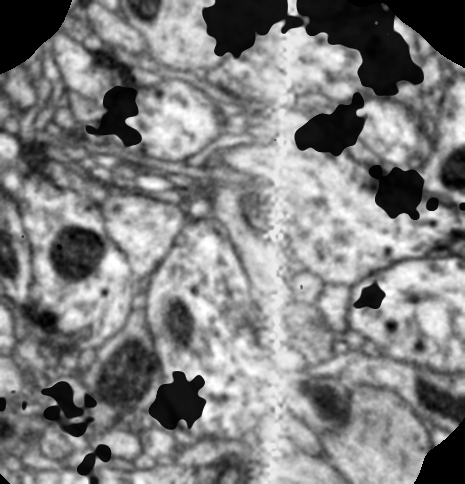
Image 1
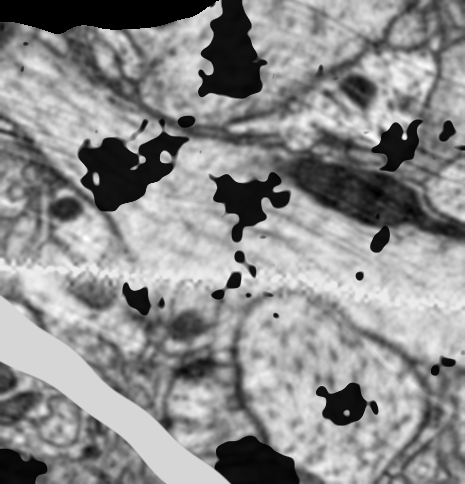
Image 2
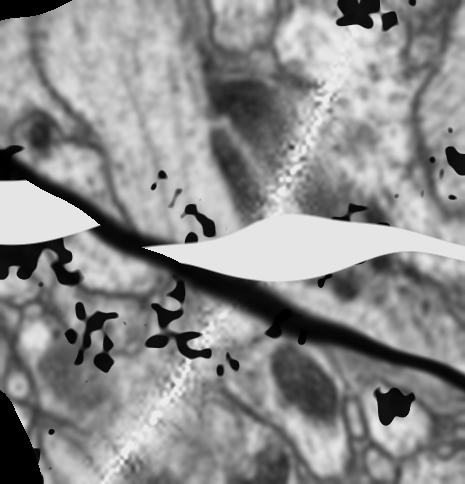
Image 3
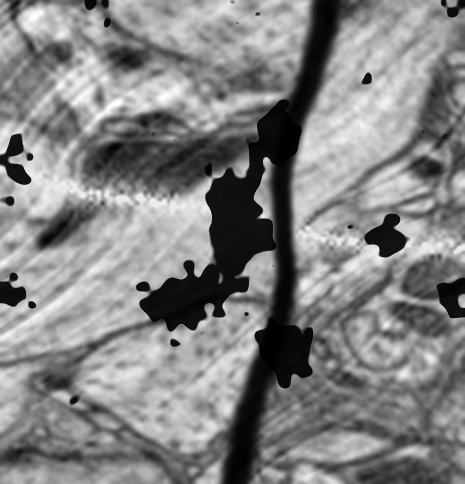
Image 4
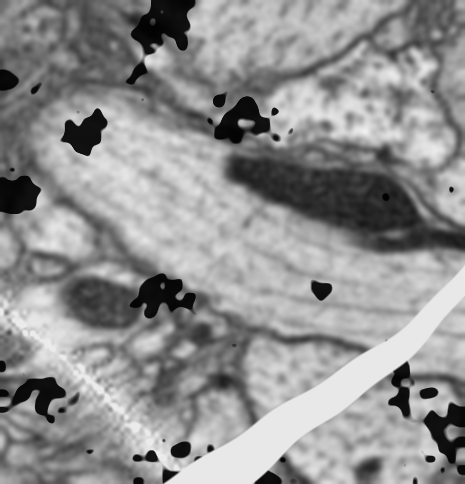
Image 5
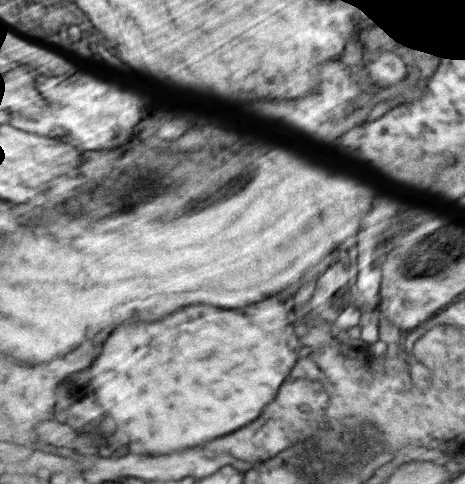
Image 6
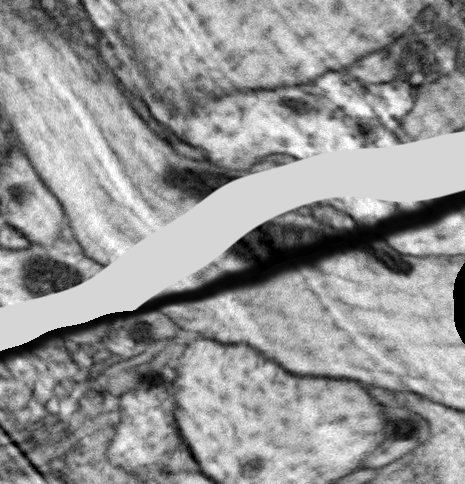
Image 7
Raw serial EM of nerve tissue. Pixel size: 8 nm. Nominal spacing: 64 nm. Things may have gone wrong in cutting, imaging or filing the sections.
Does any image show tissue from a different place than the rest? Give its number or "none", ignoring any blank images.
1

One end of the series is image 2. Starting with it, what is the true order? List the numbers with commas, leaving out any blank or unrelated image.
2, 4, 7, 5, 3, 6

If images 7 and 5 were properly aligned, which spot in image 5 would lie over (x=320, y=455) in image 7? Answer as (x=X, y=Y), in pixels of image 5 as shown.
(x=425, y=450)

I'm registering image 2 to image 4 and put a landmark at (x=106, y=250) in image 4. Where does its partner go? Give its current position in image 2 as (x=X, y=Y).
(x=424, y=261)

